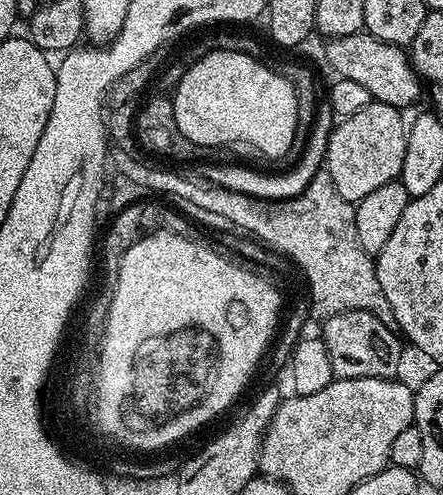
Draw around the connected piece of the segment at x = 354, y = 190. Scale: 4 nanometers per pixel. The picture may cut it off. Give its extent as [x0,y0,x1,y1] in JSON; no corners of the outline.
[324,102,407,200]

